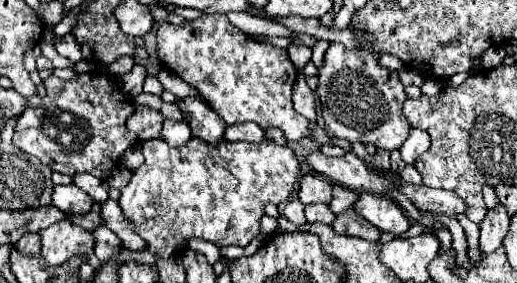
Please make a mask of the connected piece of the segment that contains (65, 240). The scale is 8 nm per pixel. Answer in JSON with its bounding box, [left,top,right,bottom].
[40,220,100,266]

